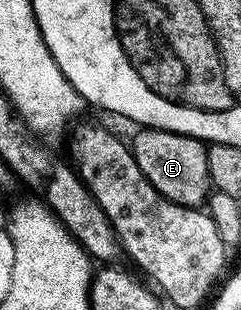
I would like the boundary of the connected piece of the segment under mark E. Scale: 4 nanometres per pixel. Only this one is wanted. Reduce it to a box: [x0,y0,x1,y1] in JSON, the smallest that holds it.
[131,127,211,207]

